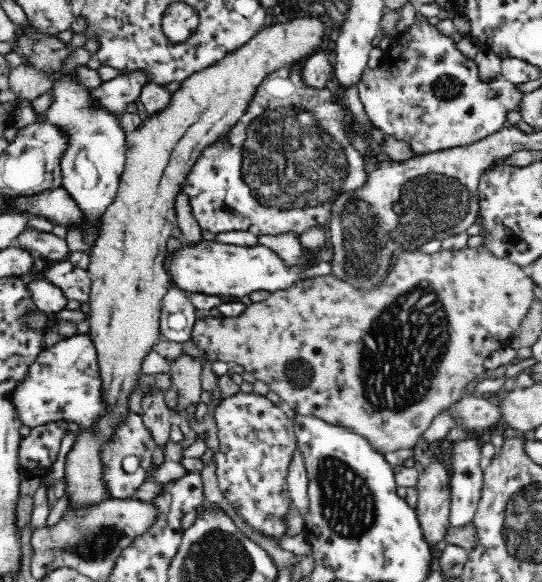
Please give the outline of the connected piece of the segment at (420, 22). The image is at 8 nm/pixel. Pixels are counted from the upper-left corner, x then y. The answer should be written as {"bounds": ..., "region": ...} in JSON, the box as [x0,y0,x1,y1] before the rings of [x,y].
{"bounds":[357,16,524,156],"region":[[[416,16],[408,32],[400,34],[388,44],[382,61],[375,68],[366,67],[357,86],[360,100],[373,126],[407,142],[418,156],[474,144],[498,132],[506,125],[507,112],[520,110],[524,102],[524,92],[516,88],[518,84],[508,82],[501,74],[496,80],[482,80],[477,64],[462,56],[454,48],[454,42],[430,26],[424,16]]]}

